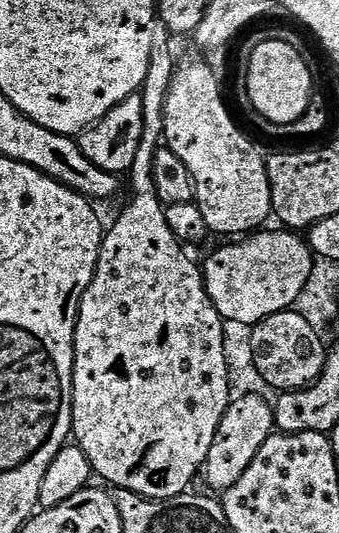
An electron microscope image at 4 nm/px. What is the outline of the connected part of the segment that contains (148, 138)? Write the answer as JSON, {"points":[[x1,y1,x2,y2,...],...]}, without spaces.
{"points":[[157,19,151,30,151,60,147,60,147,76,140,88,143,100,143,140,139,140,139,152,135,156,135,164,131,164,127,181,133,189,134,198,125,206,125,211,117,218,113,227,104,231,101,239,101,251,97,261,97,271,81,301,77,327,75,328,75,344,73,345,73,428,72,437,80,446,87,460,93,465,94,475,102,478,110,487,118,490,135,492,142,500,160,500,162,498,180,498,190,489,189,486,201,472,201,465,207,460,207,452,211,452,211,440,215,440,215,432,219,432,219,420,227,412,231,401,229,394,229,358,225,355,226,323,219,316,215,304,211,304,205,295,205,280,203,270,184,254,182,243,171,232,165,219,165,207,157,199,155,180,153,179,153,164,155,152,162,145,165,129,163,128,163,108,173,83,175,57,171,48,173,36,169,33,161,19]]}

